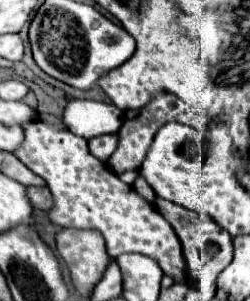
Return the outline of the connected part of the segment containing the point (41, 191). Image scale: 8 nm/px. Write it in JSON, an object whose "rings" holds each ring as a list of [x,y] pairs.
{"rings":[[[27,187],[27,195],[35,209],[49,211],[53,207],[53,195],[49,193],[47,187]]]}

